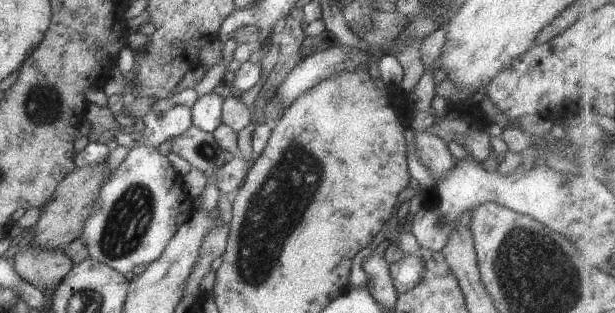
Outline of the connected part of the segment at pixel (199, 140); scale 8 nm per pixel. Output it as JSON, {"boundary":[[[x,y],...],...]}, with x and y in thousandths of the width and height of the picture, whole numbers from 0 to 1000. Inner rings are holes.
{"boundary":[[[314,396],[301,412],[301,422],[278,444],[278,482],[335,556],[371,521],[380,502],[353,460],[345,425],[327,415]]]}

